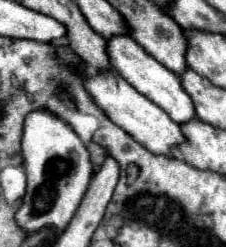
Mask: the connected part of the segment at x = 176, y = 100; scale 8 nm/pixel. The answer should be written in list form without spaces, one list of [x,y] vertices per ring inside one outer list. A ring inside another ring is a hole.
[[[120,34],[120,36],[112,36],[106,40],[106,54],[110,58],[110,66],[126,80],[130,82],[140,94],[144,94],[146,98],[150,98],[154,104],[158,104],[174,122],[184,124],[190,118],[196,116],[192,100],[188,98],[188,94],[184,92],[184,88],[180,86],[180,76],[174,74],[172,70],[168,70],[166,66],[162,66],[158,60],[154,60],[150,54],[146,54],[142,50],[140,44],[136,44],[130,36]]]

